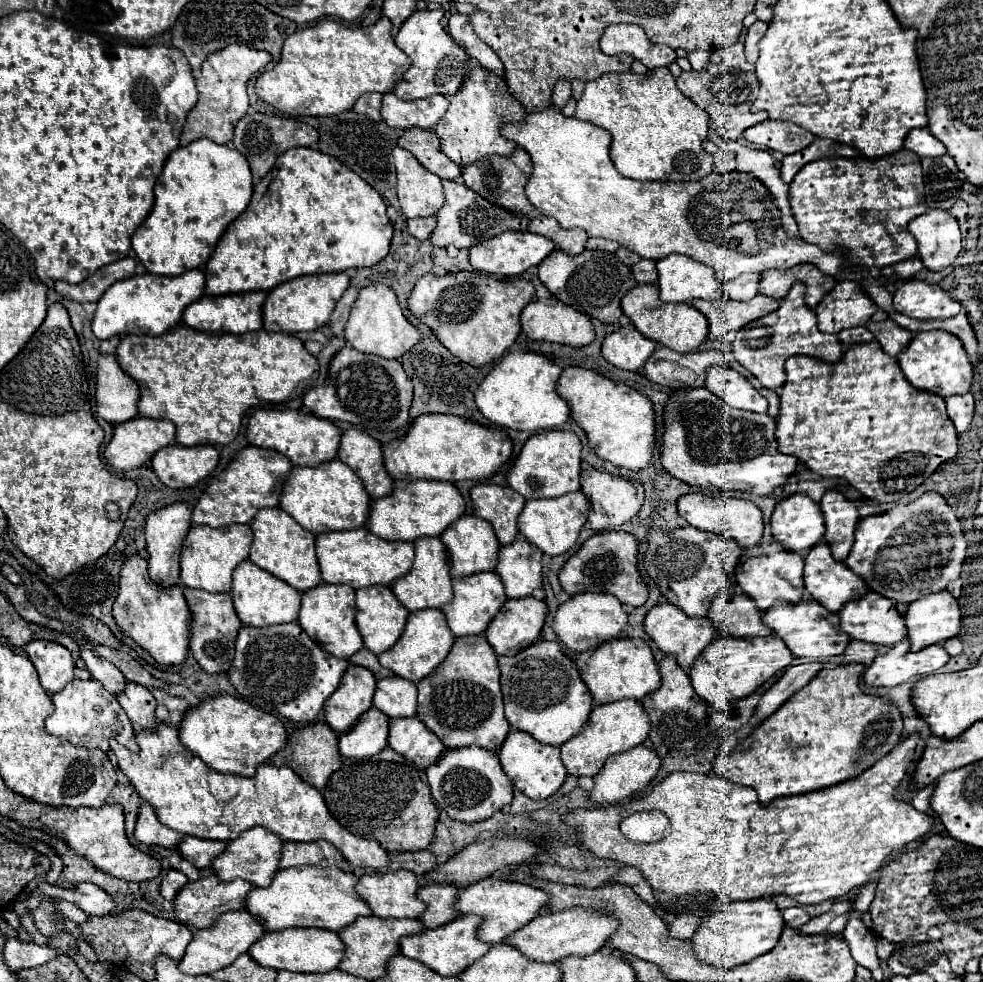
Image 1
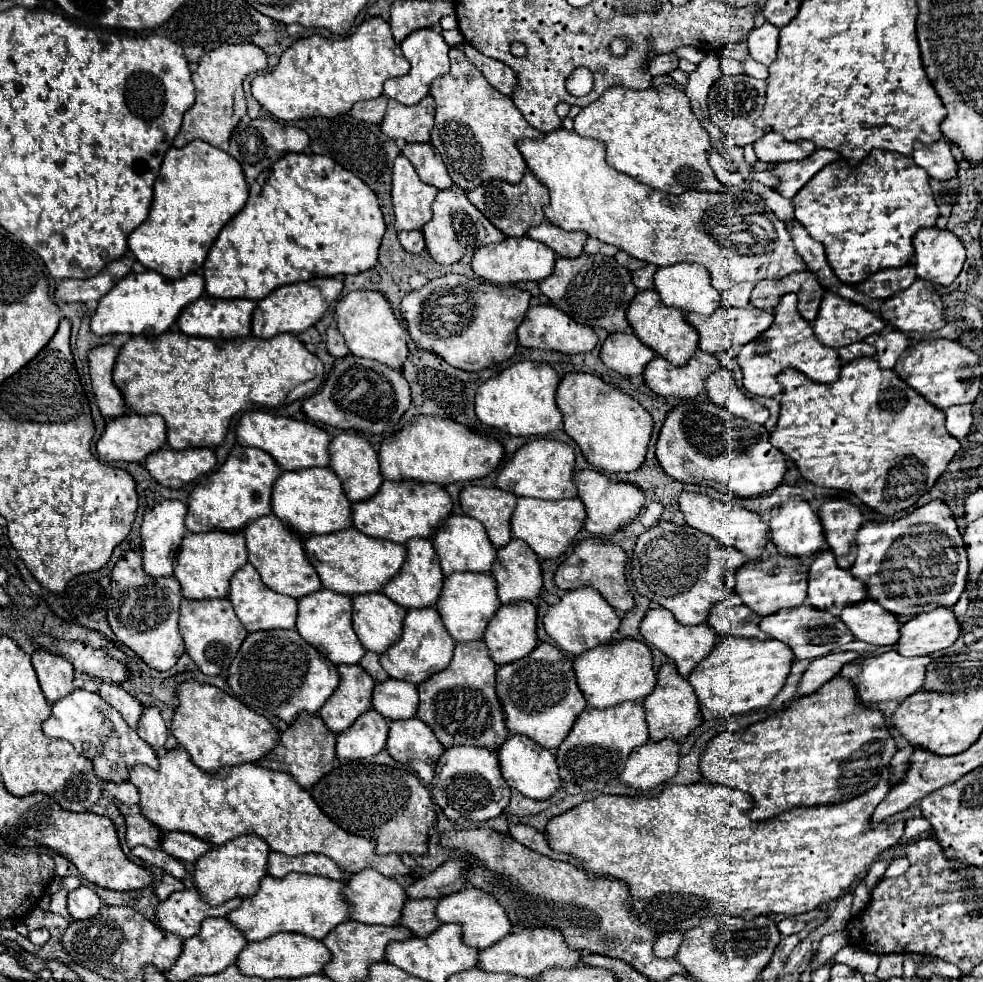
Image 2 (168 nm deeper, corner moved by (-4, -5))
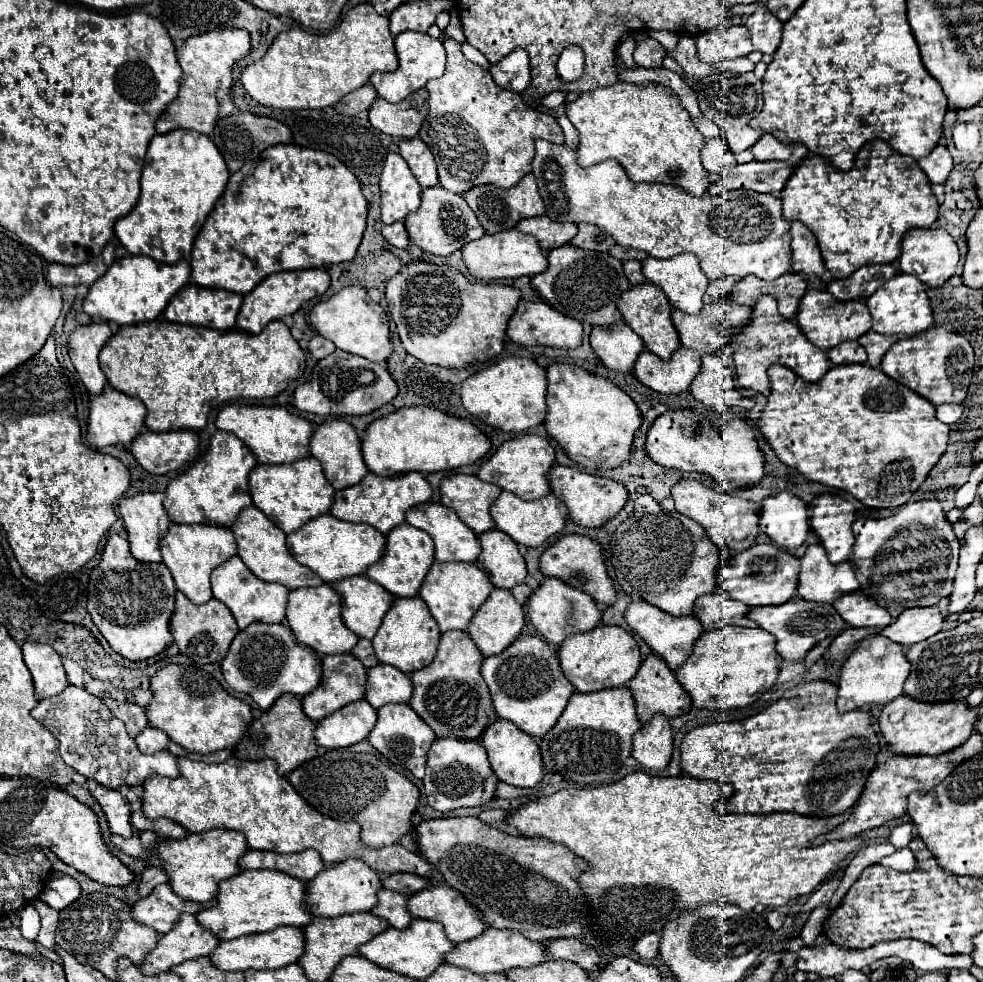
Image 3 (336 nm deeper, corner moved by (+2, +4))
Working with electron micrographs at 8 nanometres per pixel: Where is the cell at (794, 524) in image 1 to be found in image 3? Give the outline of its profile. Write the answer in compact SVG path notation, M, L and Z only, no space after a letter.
M780 492L762 502L760 526L778 546L794 550L810 532L808 506L792 492Z

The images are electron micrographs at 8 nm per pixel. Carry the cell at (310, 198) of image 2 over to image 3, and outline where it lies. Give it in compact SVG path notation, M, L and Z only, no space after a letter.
M296 144L270 146L268 150L262 152L262 158L260 158L258 166L254 168L254 172L248 178L244 178L244 182L240 186L240 192L234 194L234 196L230 194L228 198L218 200L214 210L208 214L204 226L200 228L200 232L194 240L194 248L192 248L192 260L190 260L192 280L198 286L204 286L204 288L224 288L224 290L230 290L230 292L236 292L236 294L248 294L250 290L254 290L254 286L258 282L262 282L266 276L276 274L276 272L302 270L302 268L322 268L322 266L352 260L356 256L356 250L360 246L360 240L362 240L362 234L364 234L364 228L366 228L366 214L368 214L368 204L366 204L366 198L360 192L358 178L346 166L342 166L342 162L336 156L330 156L326 152L312 150L312 148L302 148L302 146L296 146Z

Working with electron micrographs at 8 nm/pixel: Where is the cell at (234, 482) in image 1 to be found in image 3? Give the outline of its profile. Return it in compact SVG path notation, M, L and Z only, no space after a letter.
M216 432L208 450L198 456L182 474L170 480L164 498L164 510L174 524L212 524L230 528L242 508L252 504L248 492L248 474L256 466L252 452L234 434Z

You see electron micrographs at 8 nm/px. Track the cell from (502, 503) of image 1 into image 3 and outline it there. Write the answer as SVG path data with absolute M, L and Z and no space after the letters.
M452 474L440 482L440 502L452 508L458 518L472 528L476 534L488 532L494 528L490 518L490 504L498 498L502 490L494 484L486 484L476 476Z

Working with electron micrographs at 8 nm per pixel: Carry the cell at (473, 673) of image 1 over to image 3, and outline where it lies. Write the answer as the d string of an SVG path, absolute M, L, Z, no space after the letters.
M444 632L434 660L426 668L412 674L414 692L408 704L438 738L476 740L482 736L482 730L490 726L490 722L498 720L488 686L480 674L482 660L484 656L468 638L468 632Z

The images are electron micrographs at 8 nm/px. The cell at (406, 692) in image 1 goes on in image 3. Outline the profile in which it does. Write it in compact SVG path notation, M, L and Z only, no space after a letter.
M378 664L368 670L364 698L374 708L380 708L388 702L408 702L410 694L412 694L412 682L398 668Z

